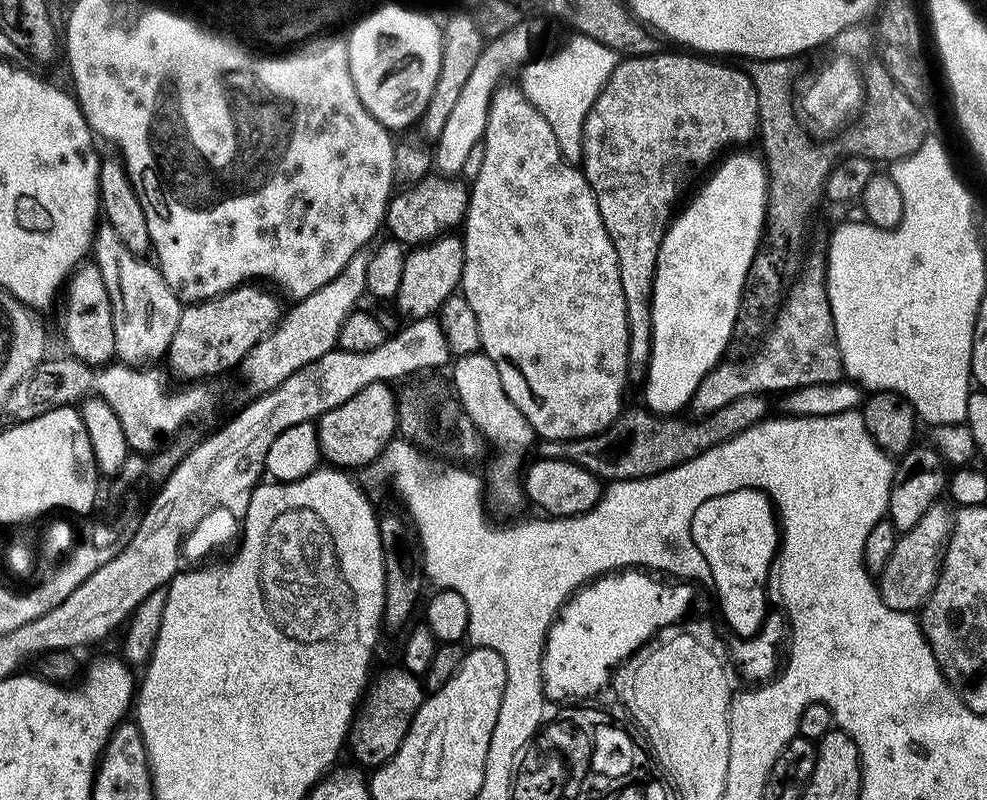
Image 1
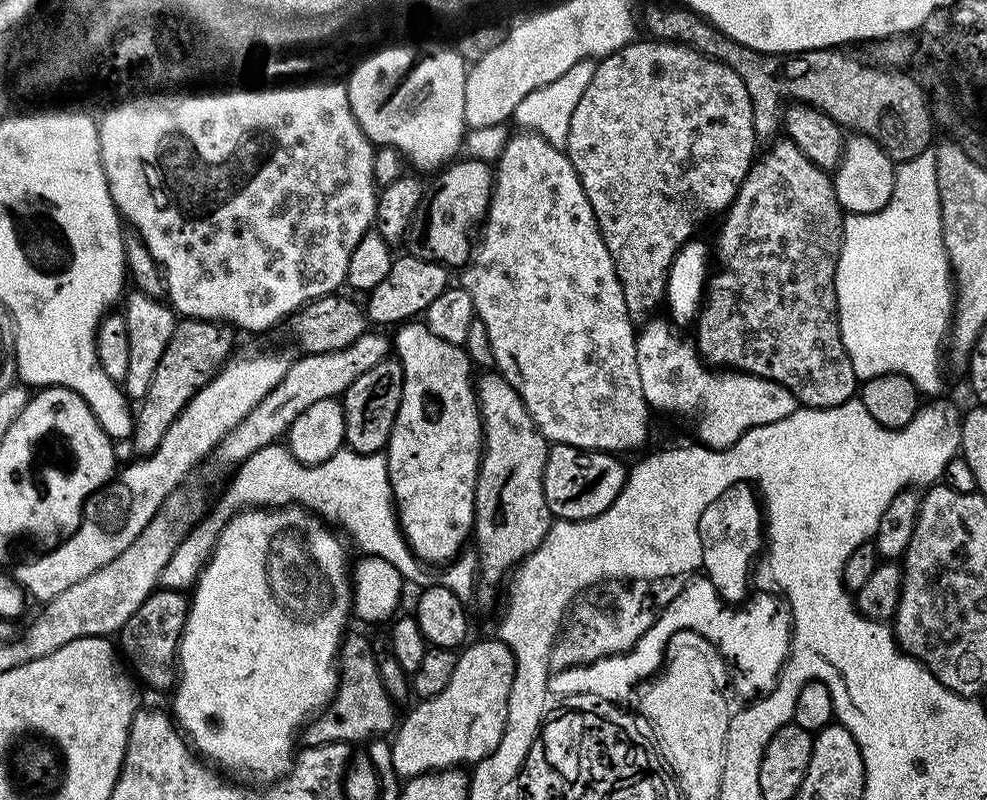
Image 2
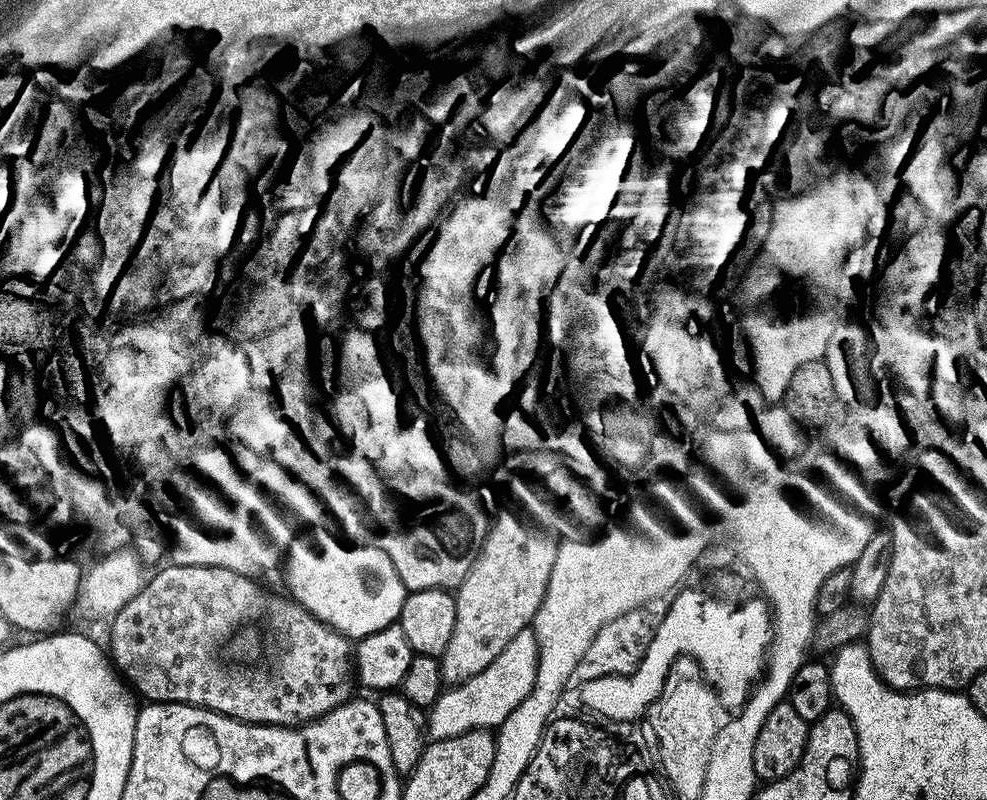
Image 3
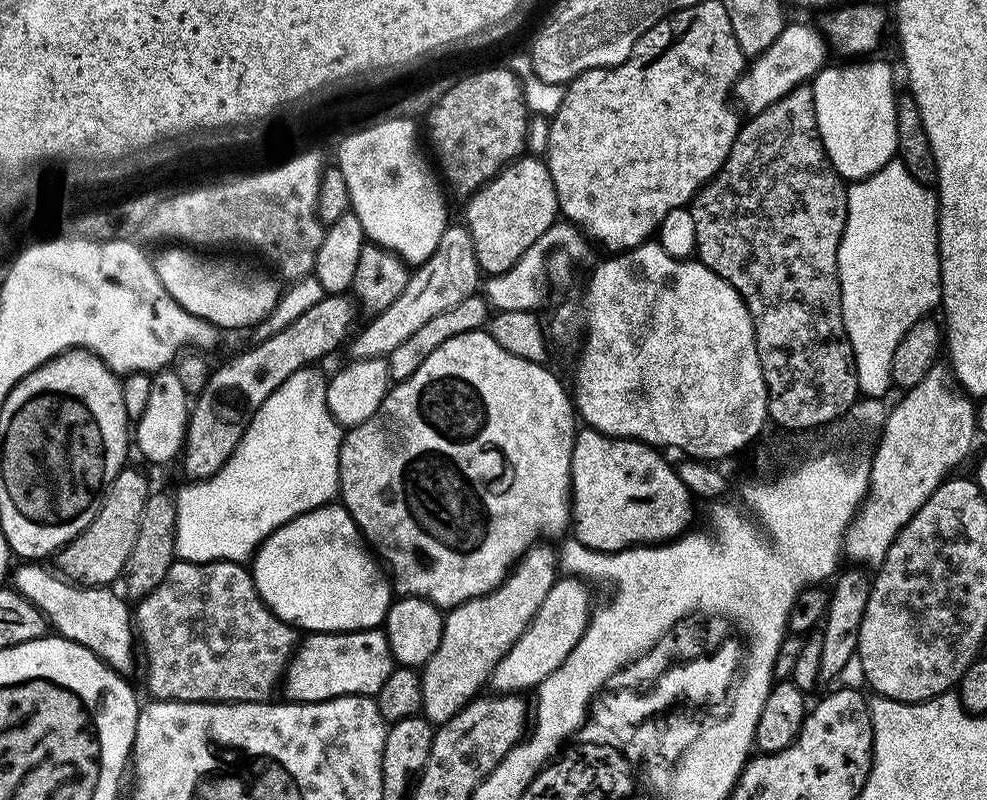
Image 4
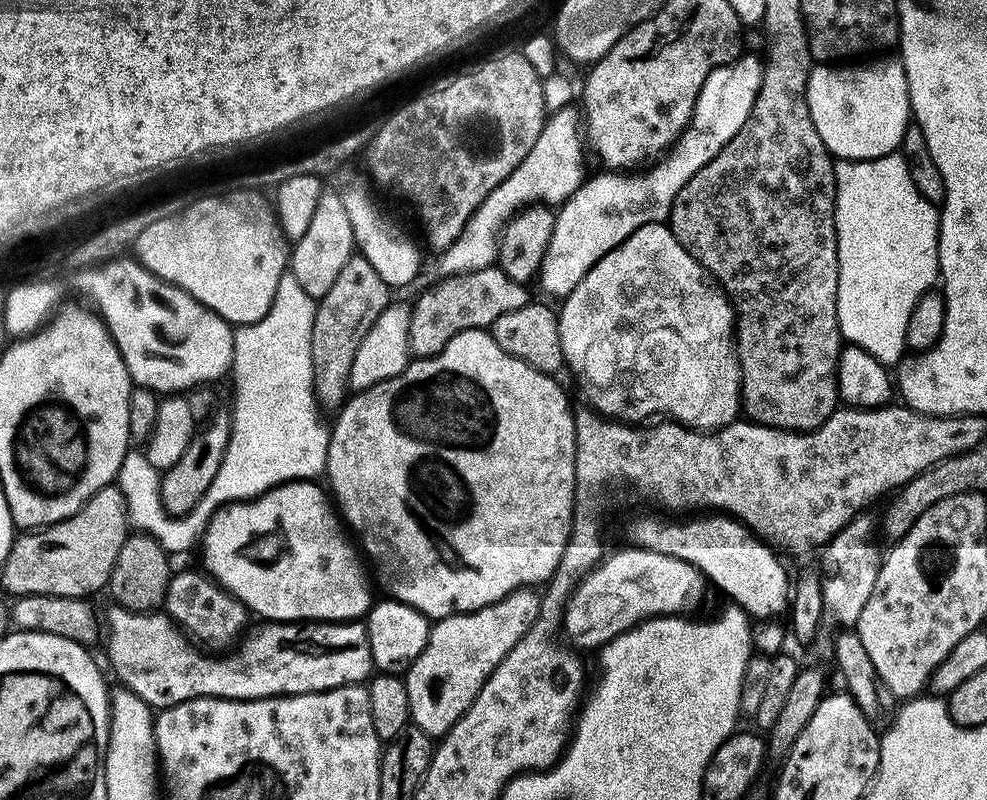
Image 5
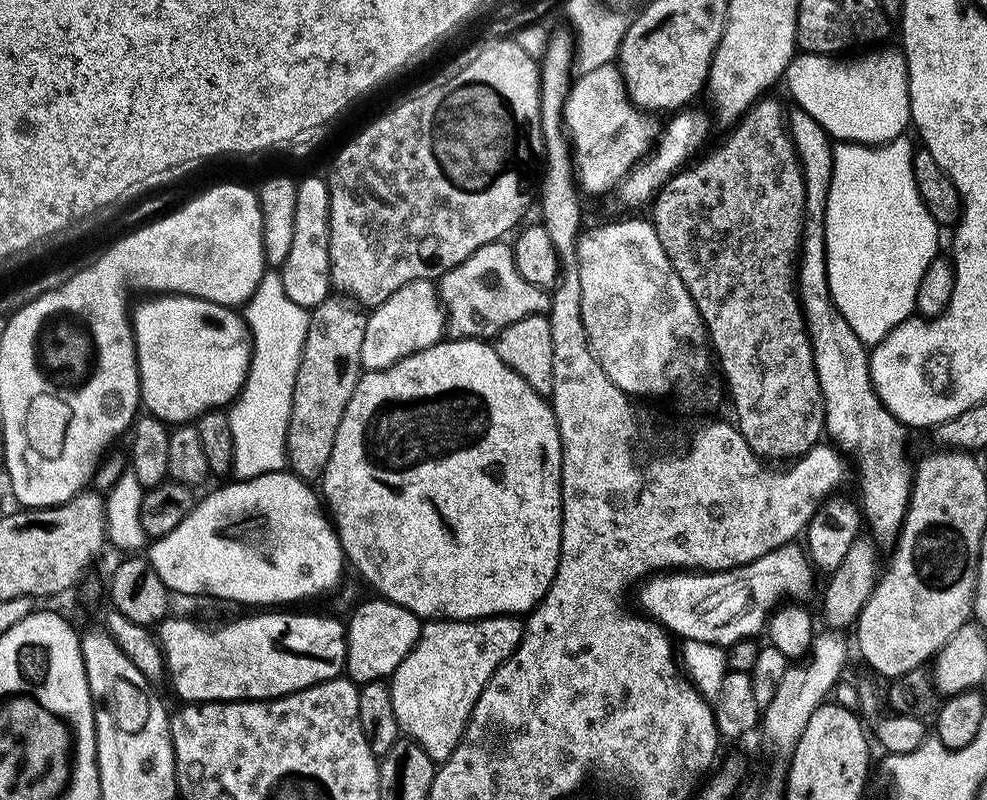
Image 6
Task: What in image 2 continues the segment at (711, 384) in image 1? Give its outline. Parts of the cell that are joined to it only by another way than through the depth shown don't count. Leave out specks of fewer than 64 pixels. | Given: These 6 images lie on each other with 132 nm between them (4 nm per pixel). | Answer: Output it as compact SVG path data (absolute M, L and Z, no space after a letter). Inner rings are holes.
M780 139L771 145L773 148L764 157L761 155L753 163L752 169L746 174L738 194L732 200L732 204L727 208L726 215L723 217L723 219L725 218L724 225L721 226L720 233L716 236L716 248L714 244L715 268L706 281L706 299L703 301L702 309L698 314L694 343L701 360L717 369L746 372L749 376L761 376L767 380L772 380L786 390L790 390L790 394L794 394L797 405L805 408L833 408L853 399L858 392L858 381L854 374L854 366L850 362L850 354L846 350L846 346L842 346L840 315L836 301L836 267L840 257L840 247L844 241L846 213L836 201L836 185L833 177L825 169L814 166L814 162L810 162L810 158L806 158L806 154L802 154L802 150L798 150L798 146L793 144L791 140Z

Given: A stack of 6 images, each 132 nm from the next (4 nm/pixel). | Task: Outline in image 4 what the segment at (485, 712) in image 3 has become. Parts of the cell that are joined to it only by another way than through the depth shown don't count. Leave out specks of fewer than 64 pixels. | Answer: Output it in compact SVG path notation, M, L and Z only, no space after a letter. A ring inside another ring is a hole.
M560 578L556 585L546 594L542 606L538 606L538 614L530 622L530 626L510 646L508 653L498 662L498 666L492 671L490 688L496 694L520 694L529 688L535 689L562 662L566 662L566 654L578 646L582 634L588 625L590 607L588 608L589 585L579 578Z

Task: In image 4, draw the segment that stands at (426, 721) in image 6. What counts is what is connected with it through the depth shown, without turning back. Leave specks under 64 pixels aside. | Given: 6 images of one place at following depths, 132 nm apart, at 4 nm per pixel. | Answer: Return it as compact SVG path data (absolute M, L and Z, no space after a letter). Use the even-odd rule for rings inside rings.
M540 542L529 548L516 561L516 567L508 573L505 580L493 592L487 592L484 596L459 604L445 615L442 642L438 642L438 650L434 650L434 654L426 661L420 672L422 706L424 707L422 714L433 726L445 724L450 717L461 712L471 700L475 700L481 695L480 687L483 684L485 687L491 681L492 671L498 666L498 662L502 662L502 658L508 653L510 646L514 646L514 642L518 642L518 638L522 638L522 634L530 626L534 614L538 614L538 606L542 606L546 594L550 594L550 590L556 585L558 552L555 547L547 548L544 544L547 543Z

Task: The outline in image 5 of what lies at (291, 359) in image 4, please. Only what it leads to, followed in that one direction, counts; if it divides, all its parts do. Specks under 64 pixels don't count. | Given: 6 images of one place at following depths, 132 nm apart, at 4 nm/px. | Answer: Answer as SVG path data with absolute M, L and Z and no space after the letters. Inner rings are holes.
M217 410L197 427L194 438L190 438L190 446L182 453L182 458L167 468L160 477L160 493L162 506L172 516L185 516L194 511L198 502L206 494L210 482L218 475L218 466L222 466L222 458L226 454L226 446L232 433L232 414L228 410Z

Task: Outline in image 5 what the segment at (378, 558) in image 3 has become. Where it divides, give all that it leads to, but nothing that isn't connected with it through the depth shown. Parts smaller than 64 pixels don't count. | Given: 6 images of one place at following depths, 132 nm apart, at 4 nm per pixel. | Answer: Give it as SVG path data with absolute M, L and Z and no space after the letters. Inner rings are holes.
M291 480L288 484L280 484L277 488L272 488L269 492L265 492L263 496L256 497L255 500L242 500L234 504L226 504L212 515L207 528L204 530L202 548L204 544L205 565L203 564L203 567L208 575L216 583L222 585L226 591L233 592L246 605L249 613L256 615L257 612L260 618L265 621L307 622L310 620L327 620L329 622L356 622L367 617L368 610L374 603L374 595L372 596L373 585L370 583L369 573L368 576L364 573L365 561L362 559L357 545L350 539L349 533L346 531L345 525L334 507L329 493L323 487L320 489L318 485L319 483L310 480Z

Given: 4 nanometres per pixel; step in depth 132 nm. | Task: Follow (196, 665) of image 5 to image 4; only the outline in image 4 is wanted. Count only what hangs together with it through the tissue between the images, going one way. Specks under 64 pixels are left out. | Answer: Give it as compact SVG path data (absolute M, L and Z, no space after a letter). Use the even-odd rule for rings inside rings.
M24 562L21 564L24 565L17 572L11 573L11 587L21 592L30 602L34 602L34 606L38 606L38 610L42 610L44 615L48 617L49 625L64 639L72 640L75 644L89 648L99 660L104 661L115 672L128 674L132 668L132 663L138 660L138 636L134 631L134 612L130 604L128 608L127 602L129 603L129 601L119 591L117 591L118 593L112 592L116 590L111 587L85 586L75 583L61 576L59 571L53 570L51 567L49 567L50 569L43 568L40 565L43 563ZM362 628L358 632L314 632L297 643L288 671L284 673L282 692L284 688L289 701L301 704L333 700L339 696L375 697L393 667L390 642L380 628Z

